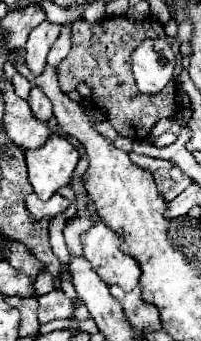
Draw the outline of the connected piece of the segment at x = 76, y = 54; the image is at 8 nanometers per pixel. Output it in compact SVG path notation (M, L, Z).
M119 16L119 18L103 18L97 24L89 24L87 20L75 20L71 24L71 52L69 56L57 66L57 76L63 92L75 90L77 82L83 80L91 88L91 100L97 104L99 110L105 112L111 126L127 138L143 140L157 120L171 118L179 110L175 102L175 88L177 88L177 76L181 72L181 54L179 54L179 38L169 38L171 48L177 54L177 64L173 78L159 94L141 94L135 86L135 78L131 72L131 52L137 44L145 38L159 38L156 32L161 32L161 38L167 38L163 26L157 18L145 18L141 22L135 22L131 18Z

